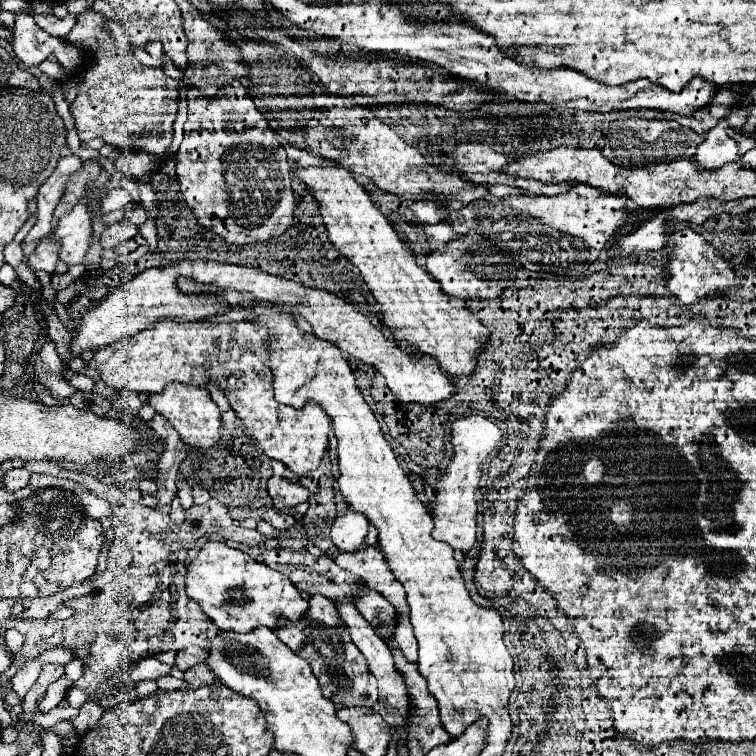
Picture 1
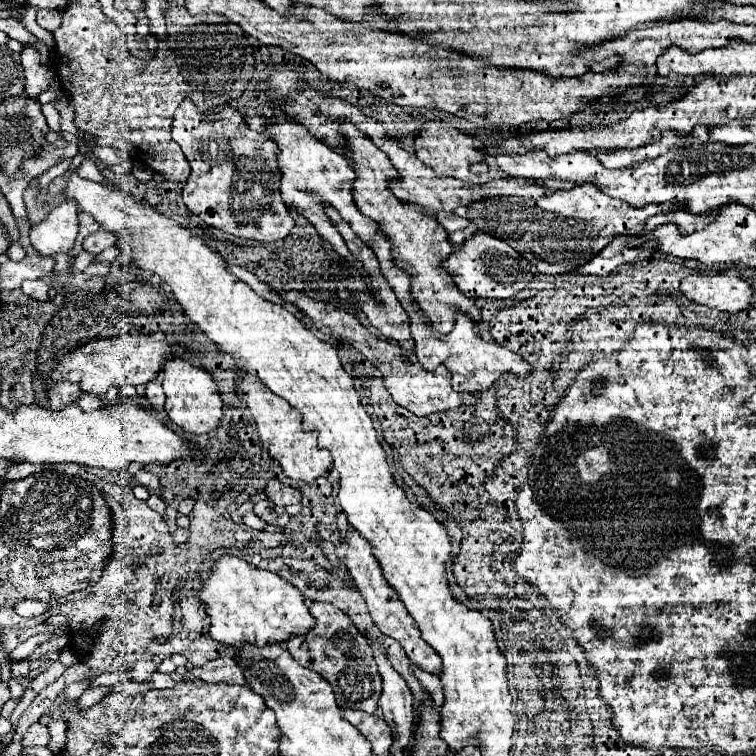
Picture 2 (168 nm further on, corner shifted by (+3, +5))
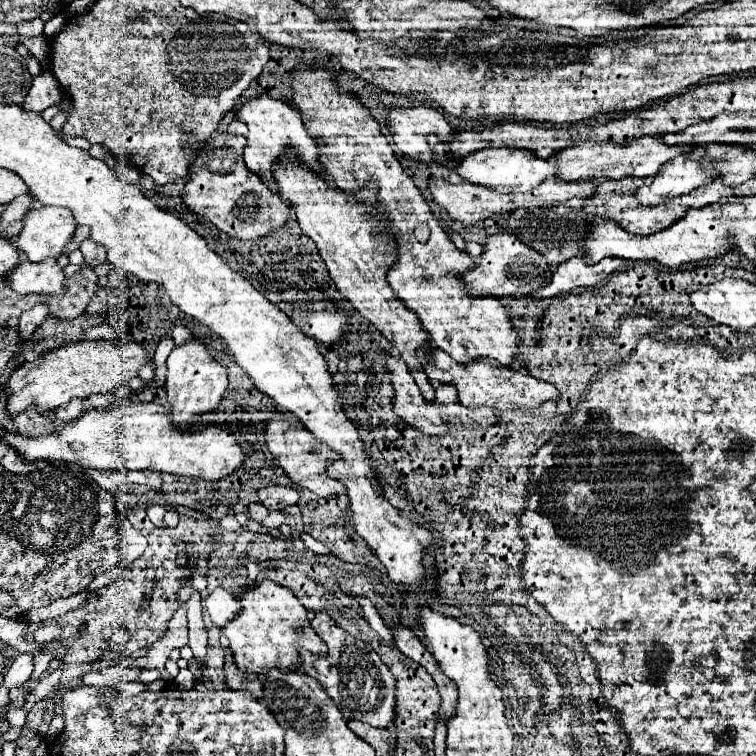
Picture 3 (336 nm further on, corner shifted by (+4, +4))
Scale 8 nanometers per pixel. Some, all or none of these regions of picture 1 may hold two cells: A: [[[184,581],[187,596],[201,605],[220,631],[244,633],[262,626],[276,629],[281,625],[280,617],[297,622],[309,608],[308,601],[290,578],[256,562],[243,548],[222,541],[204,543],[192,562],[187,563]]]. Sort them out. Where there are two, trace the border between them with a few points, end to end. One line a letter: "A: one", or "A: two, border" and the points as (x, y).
A: one

